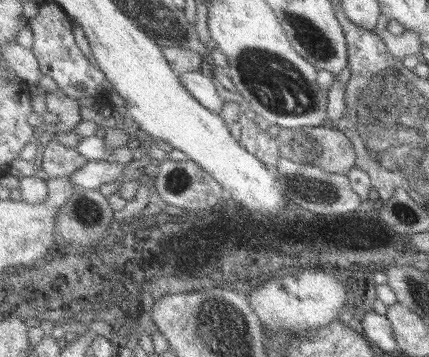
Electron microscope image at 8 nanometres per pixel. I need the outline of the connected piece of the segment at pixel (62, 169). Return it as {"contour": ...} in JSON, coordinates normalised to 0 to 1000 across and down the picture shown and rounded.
{"contour":[[[128,392],[105,406],[98,434],[98,471],[117,499],[161,496],[205,454],[177,415],[154,412]]]}

